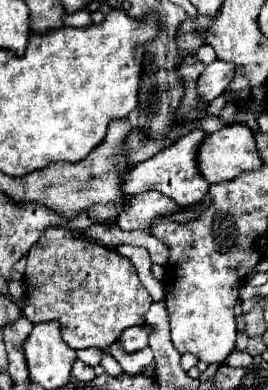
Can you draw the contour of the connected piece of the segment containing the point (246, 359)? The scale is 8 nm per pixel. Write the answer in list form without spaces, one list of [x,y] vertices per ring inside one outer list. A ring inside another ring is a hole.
[[[232,352],[228,356],[228,366],[250,366],[252,364],[252,356],[248,352]]]

